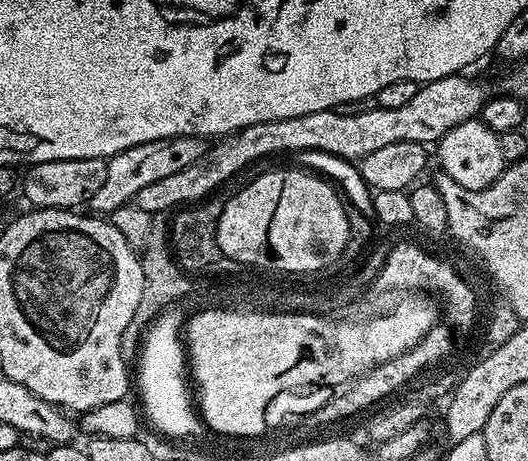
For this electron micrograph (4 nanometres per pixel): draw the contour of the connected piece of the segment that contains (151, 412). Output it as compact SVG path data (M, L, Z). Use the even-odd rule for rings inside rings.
M178 299L170 302L145 331L136 363L140 393L138 401L143 416L147 424L149 421L158 432L174 439L184 439L204 431L203 420L190 390L186 347L181 337L193 309L189 301Z

